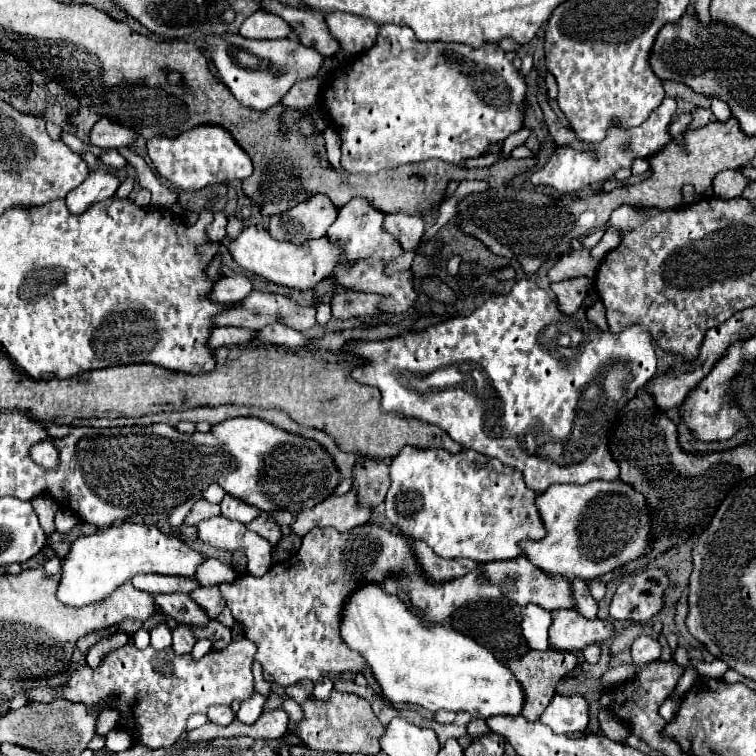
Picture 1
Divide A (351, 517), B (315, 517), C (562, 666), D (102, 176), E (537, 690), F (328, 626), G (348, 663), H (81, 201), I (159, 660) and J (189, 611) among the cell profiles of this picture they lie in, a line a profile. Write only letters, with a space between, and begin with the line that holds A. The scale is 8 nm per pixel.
A B
C E
D H
F G
I
J

